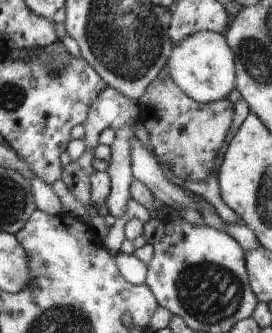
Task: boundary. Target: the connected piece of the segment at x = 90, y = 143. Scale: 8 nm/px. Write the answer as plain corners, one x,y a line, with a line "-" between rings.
106,88
93,101
88,110
85,122
86,149
93,149
99,144
99,135
105,129
117,130
136,118
137,103
126,99
114,88

